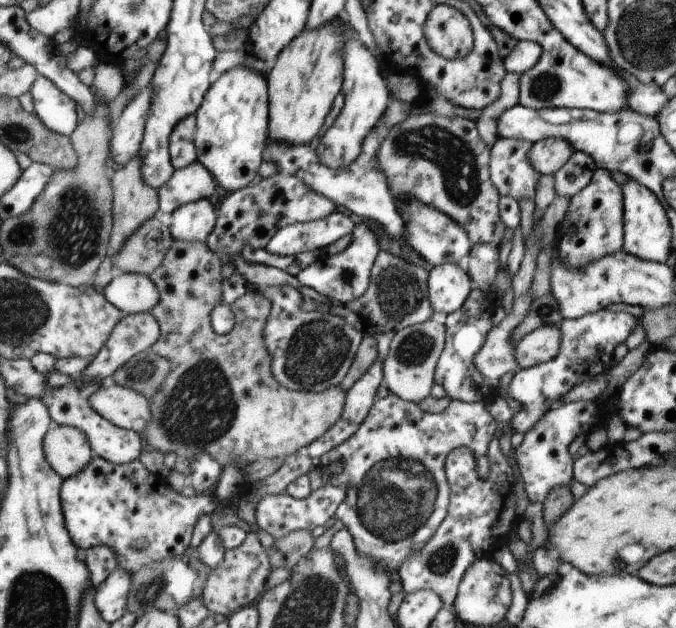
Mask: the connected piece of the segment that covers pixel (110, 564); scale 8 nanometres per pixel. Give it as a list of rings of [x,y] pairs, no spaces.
[[[93,546],[86,551],[85,562],[91,574],[93,587],[102,586],[119,567],[118,554],[111,546]]]

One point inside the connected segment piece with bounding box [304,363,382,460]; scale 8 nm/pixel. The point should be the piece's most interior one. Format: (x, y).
(360, 397)

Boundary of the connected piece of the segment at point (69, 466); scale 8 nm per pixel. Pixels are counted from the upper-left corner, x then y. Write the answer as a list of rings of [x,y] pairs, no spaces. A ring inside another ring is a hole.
[[[53,423],[45,441],[47,460],[64,479],[82,473],[93,462],[90,438],[79,428]]]

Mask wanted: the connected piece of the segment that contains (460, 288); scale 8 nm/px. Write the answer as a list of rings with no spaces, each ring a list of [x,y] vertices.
[[[449,262],[433,266],[427,277],[427,296],[431,306],[444,316],[457,310],[472,288],[468,274]]]

